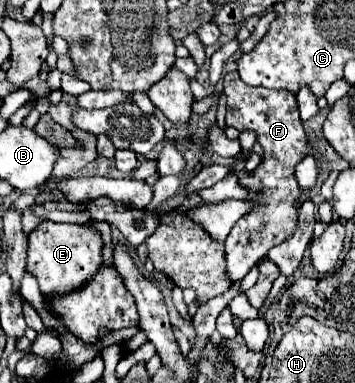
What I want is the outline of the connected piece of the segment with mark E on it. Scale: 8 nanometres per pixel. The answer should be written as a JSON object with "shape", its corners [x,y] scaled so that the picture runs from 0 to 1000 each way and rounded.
{"shape":[[[113,580],[79,611],[79,710],[107,731],[113,762],[152,783],[225,757],[287,700],[293,632],[282,611],[248,585],[163,585]]]}

